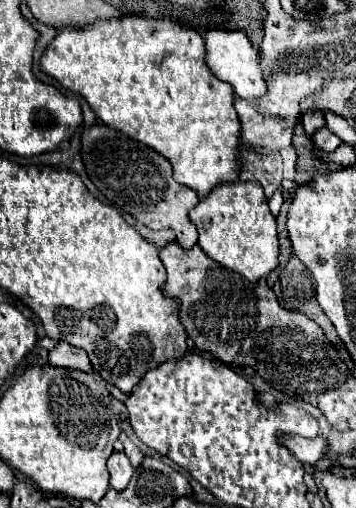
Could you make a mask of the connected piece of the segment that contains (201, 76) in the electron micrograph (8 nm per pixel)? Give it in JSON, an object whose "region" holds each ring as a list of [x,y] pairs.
{"region":[[[117,17],[117,19],[101,19],[83,27],[57,27],[57,35],[53,37],[53,41],[45,47],[41,59],[39,59],[39,69],[47,75],[51,75],[53,79],[57,79],[65,89],[71,89],[75,93],[79,93],[89,107],[95,111],[97,119],[101,119],[105,125],[133,137],[135,141],[141,141],[145,145],[149,145],[151,149],[155,149],[157,153],[165,155],[165,159],[173,165],[173,175],[177,177],[177,183],[195,189],[199,195],[207,195],[215,185],[219,185],[221,181],[235,181],[239,177],[239,119],[233,107],[233,87],[229,83],[219,81],[205,65],[205,43],[203,37],[199,33],[195,33],[193,29],[181,27],[179,23],[173,23],[169,19],[145,19],[145,17]]]}

